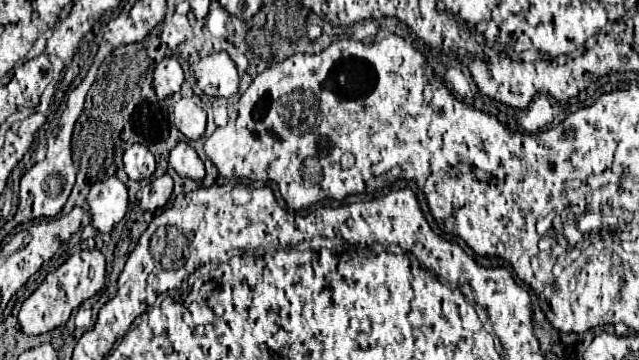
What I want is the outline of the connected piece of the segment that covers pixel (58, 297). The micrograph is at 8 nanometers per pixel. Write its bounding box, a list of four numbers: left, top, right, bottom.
[19,250,105,334]

